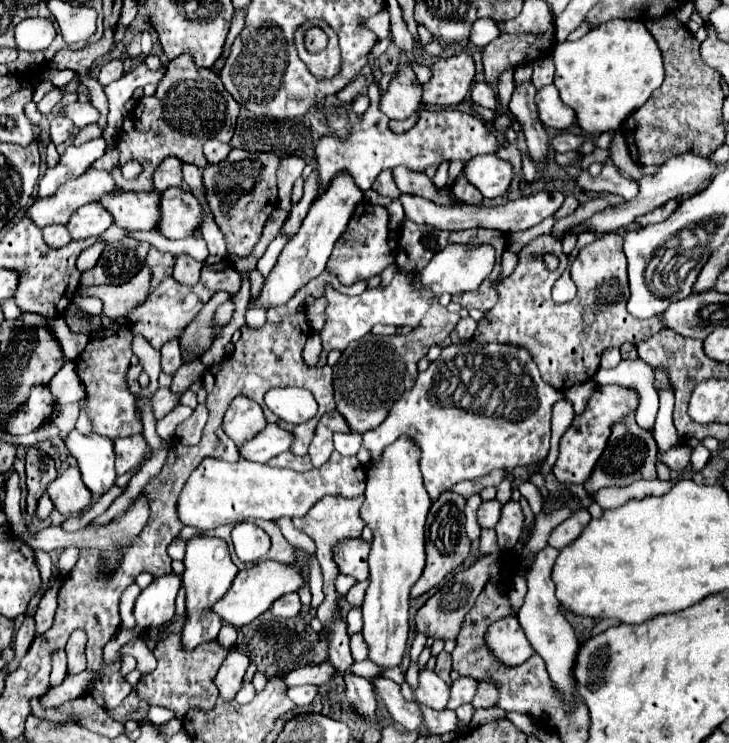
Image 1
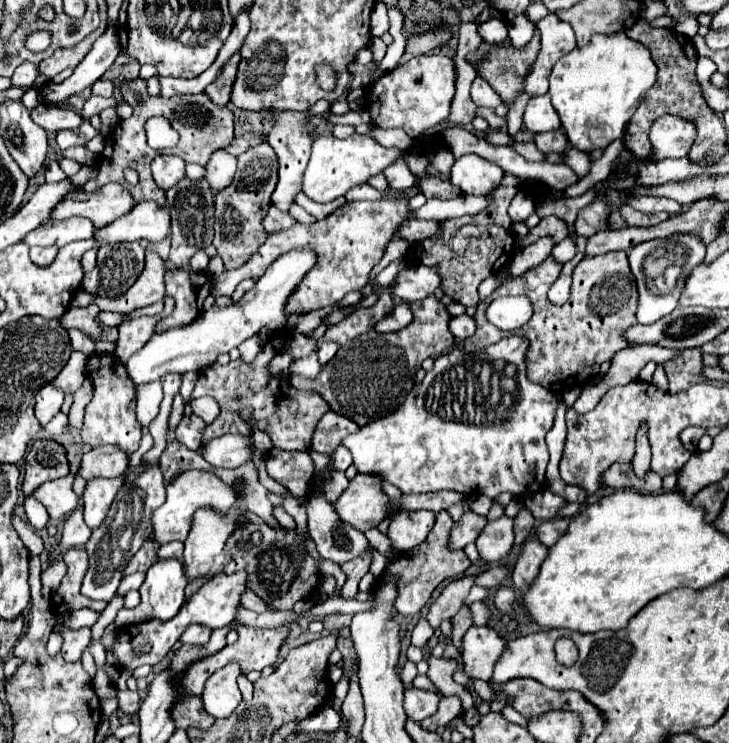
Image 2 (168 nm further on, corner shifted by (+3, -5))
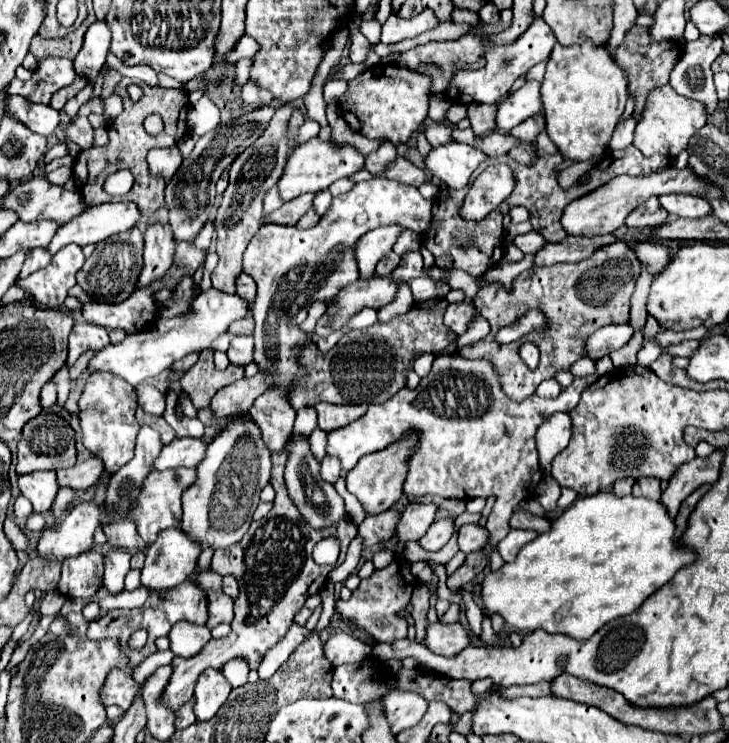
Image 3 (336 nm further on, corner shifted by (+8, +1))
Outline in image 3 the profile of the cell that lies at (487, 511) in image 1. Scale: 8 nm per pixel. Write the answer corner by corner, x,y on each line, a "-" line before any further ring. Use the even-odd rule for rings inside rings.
445,517
445,519
439,519
435,521
429,531
419,539
419,545
425,549
425,551
439,551
455,533
455,521

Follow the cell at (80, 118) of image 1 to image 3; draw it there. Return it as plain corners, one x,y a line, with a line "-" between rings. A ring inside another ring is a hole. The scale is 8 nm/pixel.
9,97
5,99
5,115
15,117
33,133
49,137
59,125
59,111
49,105
31,103
25,97

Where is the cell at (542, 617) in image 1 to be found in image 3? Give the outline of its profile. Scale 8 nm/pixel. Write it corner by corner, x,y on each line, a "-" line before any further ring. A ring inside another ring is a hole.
511,529
509,535
497,545
497,549
499,549
499,553
501,553
501,557
503,557
505,561
513,561
515,555
517,555
517,551
519,551
523,545
527,545
529,541
533,541
535,537
537,537
535,531

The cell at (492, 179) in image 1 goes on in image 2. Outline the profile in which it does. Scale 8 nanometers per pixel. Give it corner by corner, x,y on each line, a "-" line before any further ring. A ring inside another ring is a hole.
466,155
454,161
450,183
460,187
466,195
490,195
500,185
502,177
504,171
498,165
482,157

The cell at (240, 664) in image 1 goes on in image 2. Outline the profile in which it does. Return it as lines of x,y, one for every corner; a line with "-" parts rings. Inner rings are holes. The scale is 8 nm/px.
230,663
230,665
218,669
206,681
204,691
202,691
204,709
210,715
214,715
216,719
228,717
230,713
234,713
234,709
242,701
240,689
238,689
238,683
236,683
238,677
240,677
240,665

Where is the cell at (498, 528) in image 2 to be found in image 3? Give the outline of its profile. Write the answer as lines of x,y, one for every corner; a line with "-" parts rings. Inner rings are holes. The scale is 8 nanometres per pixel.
463,525
457,531
457,543
463,553
473,553
487,547
489,533
485,527
479,527
479,525

